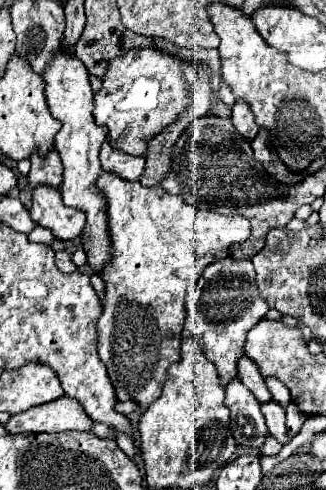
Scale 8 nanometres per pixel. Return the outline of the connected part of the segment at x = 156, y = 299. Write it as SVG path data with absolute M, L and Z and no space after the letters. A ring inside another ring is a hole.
M103 172L99 188L107 198L109 234L113 260L105 268L105 308L97 322L99 332L99 358L107 364L107 374L115 388L119 402L137 402L141 410L147 410L167 380L167 368L181 358L181 332L185 322L185 294L193 290L203 270L229 256L233 244L249 238L251 226L243 216L223 216L217 212L205 212L183 202L183 198L167 194L161 186L145 188L139 182L123 180L115 174Z

